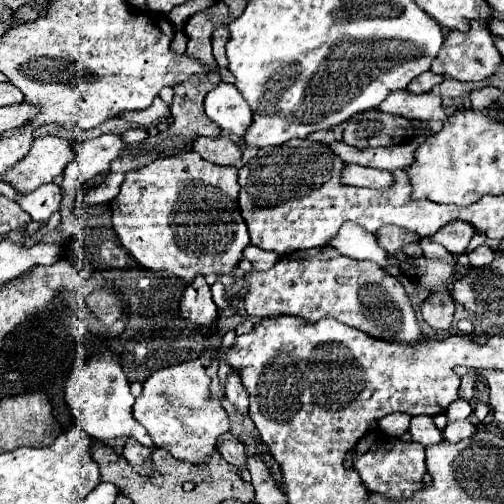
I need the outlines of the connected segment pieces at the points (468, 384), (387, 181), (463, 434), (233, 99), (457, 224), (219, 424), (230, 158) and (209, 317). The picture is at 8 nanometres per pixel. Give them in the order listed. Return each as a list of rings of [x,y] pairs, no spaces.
[[[470,371],[468,375],[462,377],[462,385],[460,385],[460,393],[458,397],[464,401],[470,401],[474,397],[474,381],[476,381],[476,373]]]
[[[348,165],[342,173],[342,183],[356,187],[370,187],[370,189],[388,189],[394,185],[394,177],[390,171]]]
[[[464,419],[464,421],[448,423],[446,429],[442,431],[442,437],[444,437],[444,441],[448,441],[448,443],[458,443],[458,441],[462,441],[462,439],[468,439],[474,431],[476,431],[476,427],[474,427],[468,419]]]
[[[220,83],[214,91],[206,95],[206,115],[228,135],[236,137],[236,143],[242,143],[248,125],[252,125],[252,109],[248,107],[242,93],[228,83]]]
[[[454,221],[454,223],[442,227],[432,237],[432,241],[444,245],[452,255],[462,255],[462,253],[466,253],[466,247],[468,247],[470,239],[474,237],[474,233],[476,231],[472,229],[472,225],[468,225],[464,221]]]
[[[200,359],[156,371],[144,383],[144,391],[136,399],[132,415],[144,425],[156,447],[194,465],[204,465],[206,459],[218,451],[218,437],[230,431],[230,417],[220,405],[220,399],[210,395],[210,377]]]
[[[200,137],[194,143],[194,151],[200,153],[204,159],[208,159],[214,165],[236,165],[236,167],[240,167],[240,161],[242,161],[242,149],[226,137],[216,137],[216,139]]]
[[[196,277],[182,295],[179,312],[184,319],[194,321],[195,325],[214,327],[218,323],[218,307],[212,301],[210,285],[204,277]]]

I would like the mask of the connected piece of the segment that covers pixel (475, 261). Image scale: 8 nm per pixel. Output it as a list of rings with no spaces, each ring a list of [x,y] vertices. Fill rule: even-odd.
[[[480,245],[472,253],[468,253],[468,259],[470,259],[470,267],[474,267],[474,269],[488,267],[494,261],[494,251],[488,245]]]

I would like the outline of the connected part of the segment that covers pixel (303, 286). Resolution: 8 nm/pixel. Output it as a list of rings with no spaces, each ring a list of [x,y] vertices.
[[[326,245],[303,250],[283,257],[270,271],[252,271],[248,279],[248,293],[244,299],[246,313],[254,317],[296,315],[308,323],[316,323],[324,317],[334,317],[348,327],[360,329],[376,339],[394,343],[416,343],[416,329],[420,329],[414,309],[404,293],[404,287],[386,269],[372,261],[356,261],[344,257],[336,249]]]

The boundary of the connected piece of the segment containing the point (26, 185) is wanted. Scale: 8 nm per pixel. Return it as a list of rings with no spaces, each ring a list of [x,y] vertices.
[[[46,135],[34,139],[28,155],[18,161],[4,177],[16,191],[32,193],[44,183],[52,183],[54,177],[64,173],[64,167],[74,159],[76,141],[60,139],[58,135]]]

